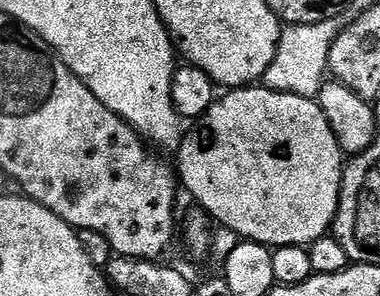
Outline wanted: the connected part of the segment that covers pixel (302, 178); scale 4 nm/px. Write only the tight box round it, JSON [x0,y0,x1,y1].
[178,86,346,249]

